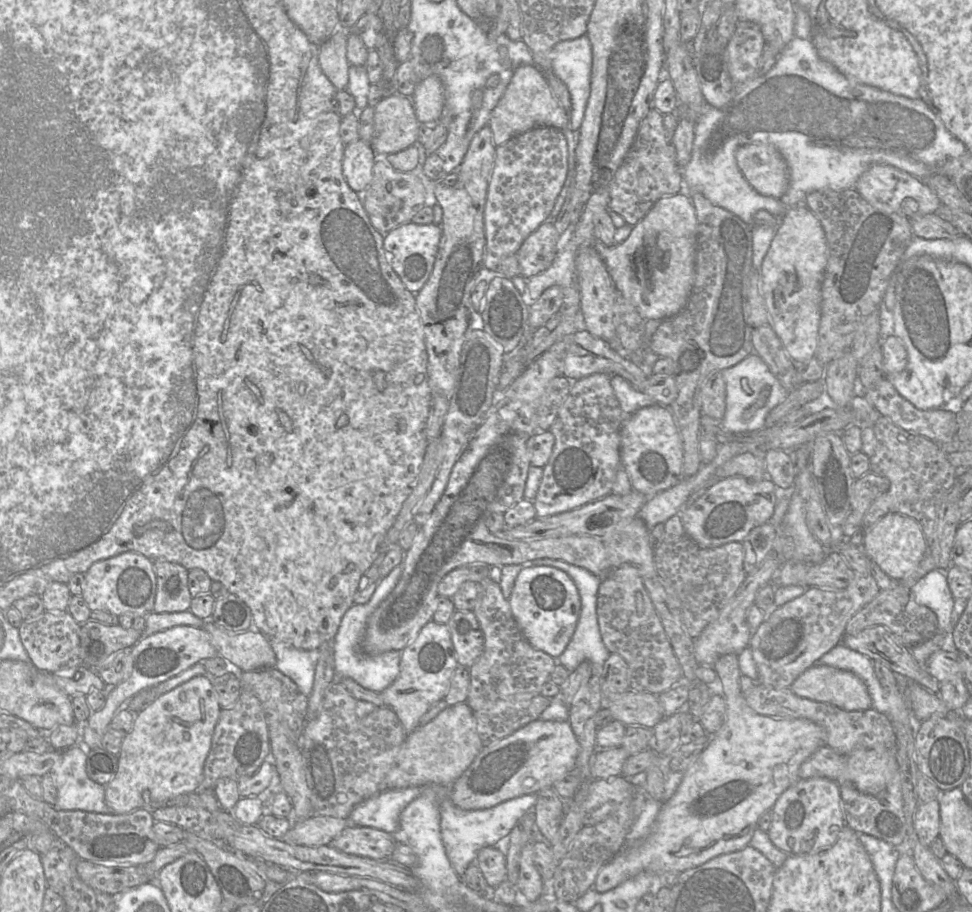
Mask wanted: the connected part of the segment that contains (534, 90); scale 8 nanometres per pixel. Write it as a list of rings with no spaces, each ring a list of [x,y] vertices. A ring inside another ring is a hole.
[[[522,65],[515,69],[505,93],[491,113],[488,123],[496,147],[534,127],[554,127],[559,130],[569,125],[569,112],[557,101],[546,81],[544,72],[536,65]]]

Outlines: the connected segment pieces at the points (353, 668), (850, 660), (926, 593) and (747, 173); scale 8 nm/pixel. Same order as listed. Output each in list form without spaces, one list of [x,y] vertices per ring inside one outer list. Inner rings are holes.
[[[397,566],[384,578],[380,579],[370,600],[364,604],[353,604],[343,615],[340,625],[332,640],[334,671],[336,681],[350,678],[364,689],[381,693],[390,686],[399,675],[400,651],[388,651],[376,656],[369,656],[361,649],[361,641],[370,615],[378,605],[391,593],[402,572]]]
[[[840,643],[817,660],[814,665],[834,667],[858,676],[868,689],[872,700],[872,709],[888,717],[889,704],[876,677],[873,662],[869,657]]]
[[[945,571],[928,572],[911,588],[911,592],[917,604],[928,607],[936,614],[938,632],[953,633],[951,614],[955,599],[948,586]]]
[[[742,145],[736,150],[735,158],[745,180],[759,194],[780,199],[788,190],[787,163],[772,145]]]

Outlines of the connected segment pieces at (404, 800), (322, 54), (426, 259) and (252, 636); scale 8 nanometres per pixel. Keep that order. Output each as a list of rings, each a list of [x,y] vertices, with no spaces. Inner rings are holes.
[[[406,787],[380,792],[353,808],[348,817],[349,825],[372,827],[395,835],[402,811],[421,794],[422,789]]]
[[[338,29],[318,49],[319,65],[337,90],[346,90],[349,81],[347,34],[348,32]]]
[[[402,224],[384,235],[384,249],[389,257],[392,268],[400,277],[404,286],[416,295],[428,281],[436,260],[442,236],[440,225]]]
[[[205,620],[202,628],[209,634],[217,654],[238,672],[275,666],[275,654],[269,639],[263,633],[231,632],[215,625],[211,620]]]

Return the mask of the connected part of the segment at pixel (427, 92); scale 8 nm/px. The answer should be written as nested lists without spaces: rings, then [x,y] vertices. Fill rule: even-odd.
[[[431,75],[416,85],[411,97],[420,124],[435,124],[444,113],[445,92],[438,76]]]

